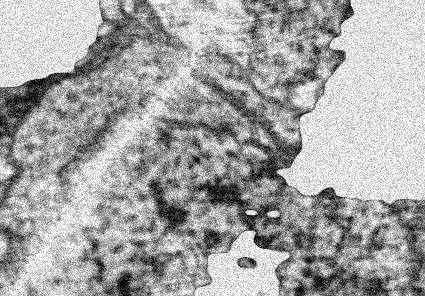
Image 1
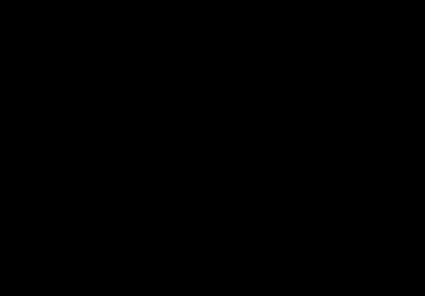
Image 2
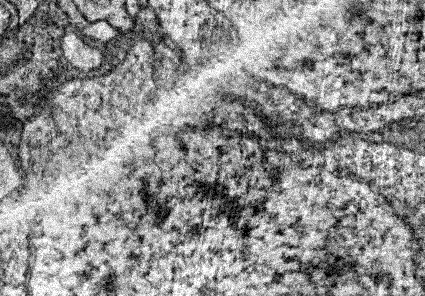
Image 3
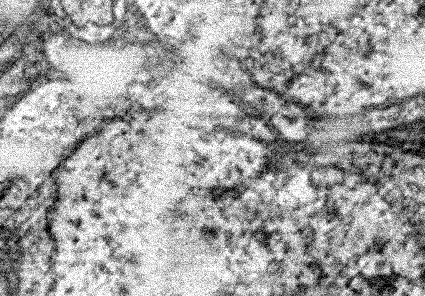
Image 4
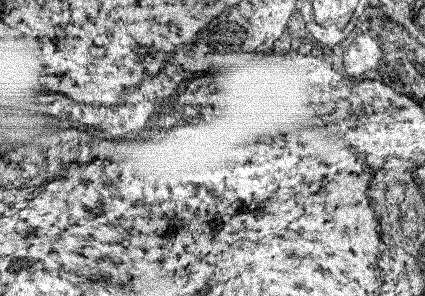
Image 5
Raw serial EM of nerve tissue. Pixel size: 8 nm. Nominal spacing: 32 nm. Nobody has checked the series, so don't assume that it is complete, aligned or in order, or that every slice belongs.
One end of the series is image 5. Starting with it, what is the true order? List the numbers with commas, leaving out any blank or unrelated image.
5, 4, 1, 3

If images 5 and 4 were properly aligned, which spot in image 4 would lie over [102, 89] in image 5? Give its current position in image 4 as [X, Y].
[323, 102]

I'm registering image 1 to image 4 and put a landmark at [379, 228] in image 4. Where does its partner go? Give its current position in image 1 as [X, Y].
[376, 232]

